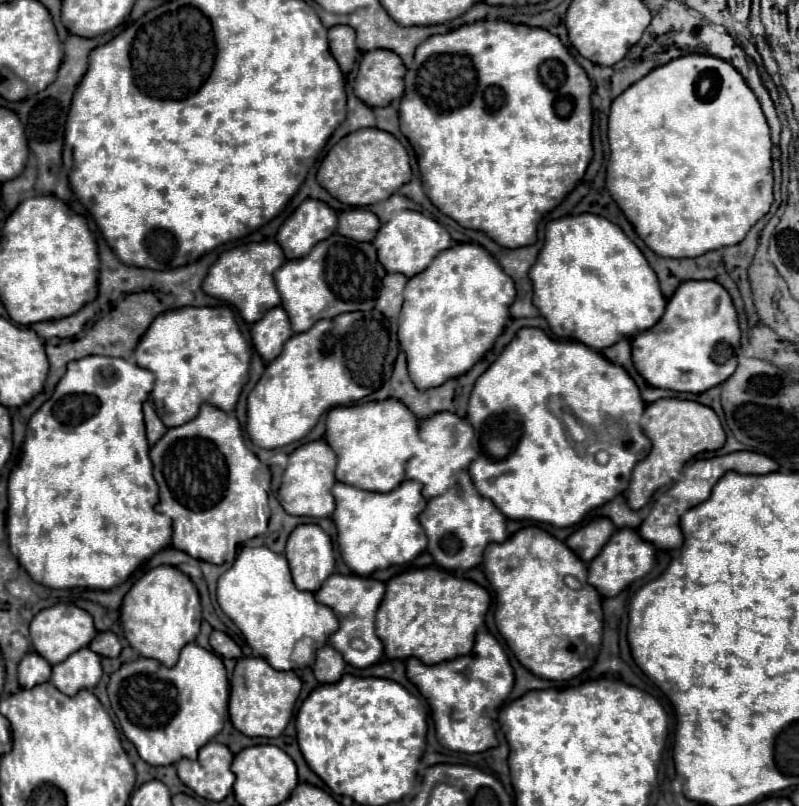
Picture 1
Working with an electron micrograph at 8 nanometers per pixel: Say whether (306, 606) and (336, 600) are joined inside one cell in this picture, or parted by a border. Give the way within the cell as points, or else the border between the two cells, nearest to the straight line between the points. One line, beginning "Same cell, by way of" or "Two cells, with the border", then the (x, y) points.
Two cells, with the border (314, 593), (315, 600), (320, 602), (320, 605), (328, 606), (328, 609), (331, 609), (332, 613), (336, 614), (336, 617), (339, 619), (339, 628)

